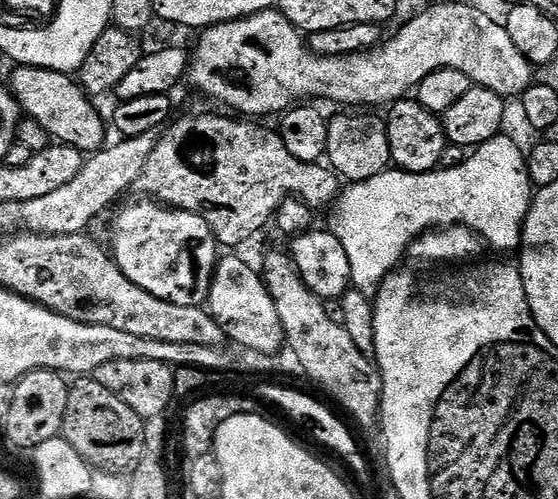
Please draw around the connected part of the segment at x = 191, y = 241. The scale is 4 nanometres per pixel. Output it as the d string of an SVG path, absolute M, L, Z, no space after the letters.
M143 201L127 207L111 227L111 247L115 264L145 293L161 297L173 305L202 307L211 292L220 248L209 225L198 213L168 209L158 201Z

